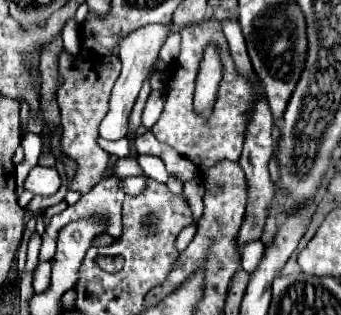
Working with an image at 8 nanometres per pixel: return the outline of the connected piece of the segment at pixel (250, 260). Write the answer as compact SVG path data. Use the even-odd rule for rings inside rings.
M250 241L241 250L241 266L244 271L252 273L256 271L256 265L260 263L260 257L264 253L264 243L262 241Z

